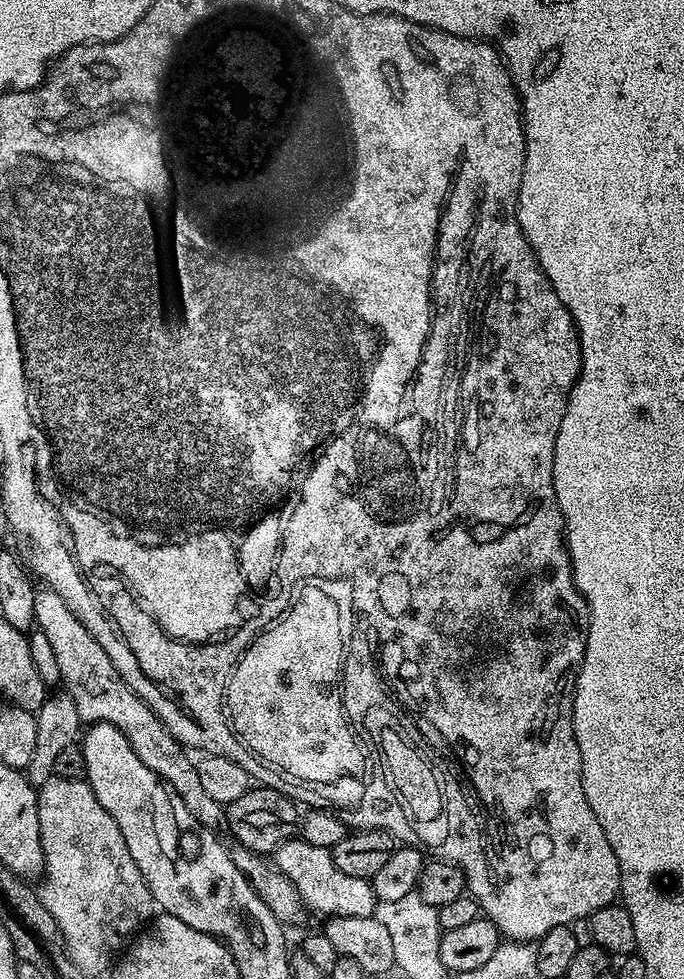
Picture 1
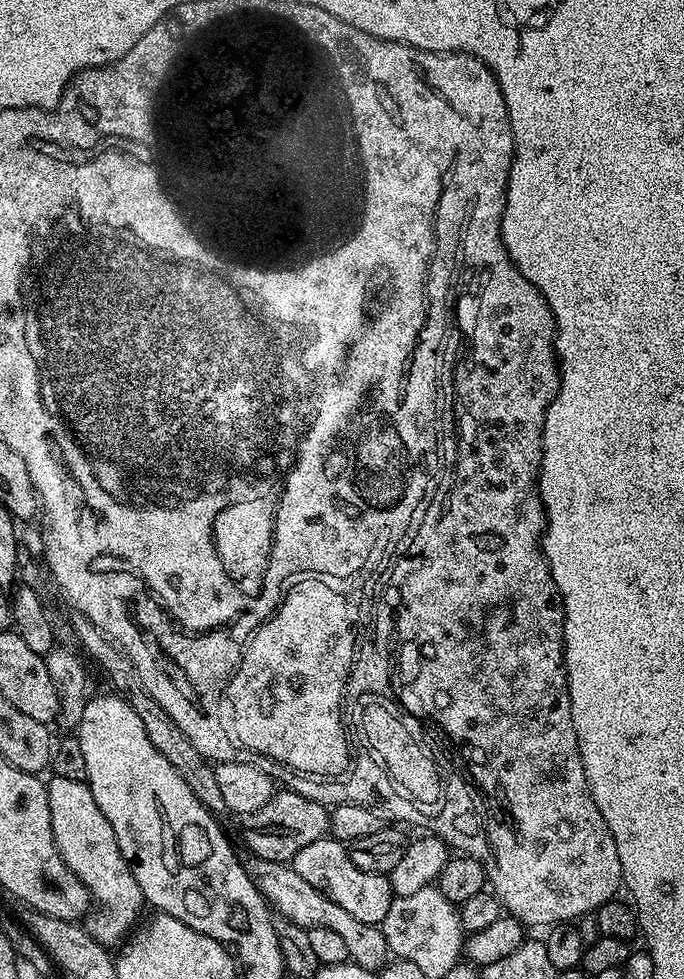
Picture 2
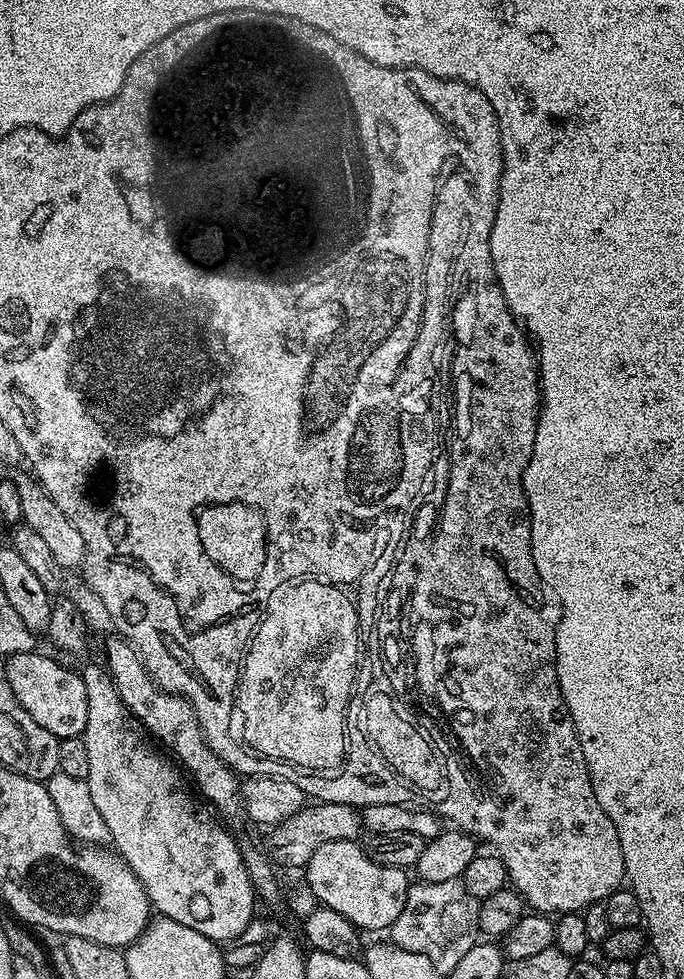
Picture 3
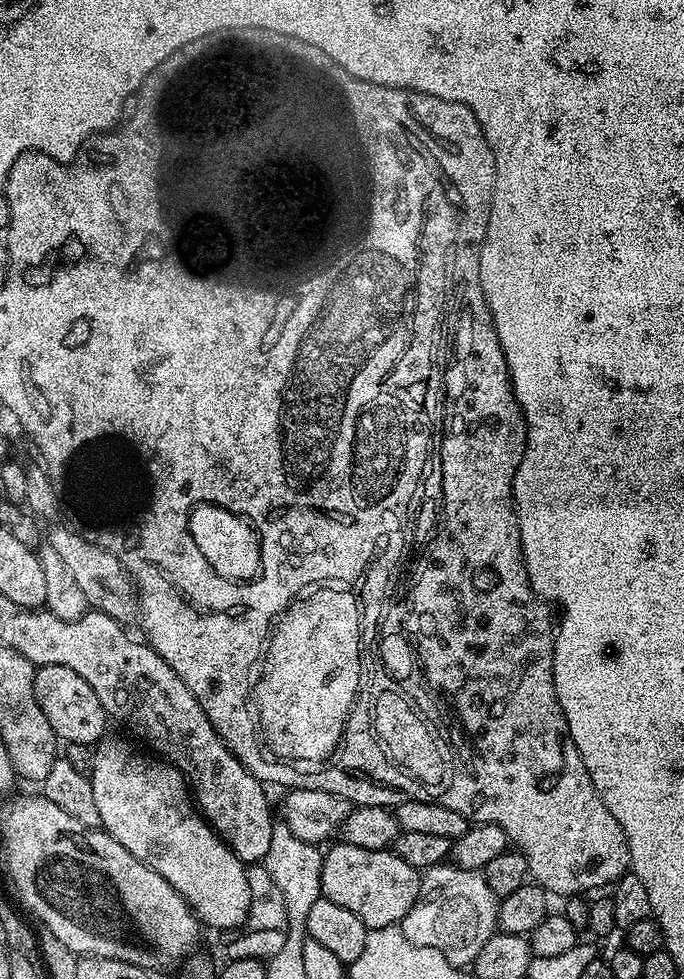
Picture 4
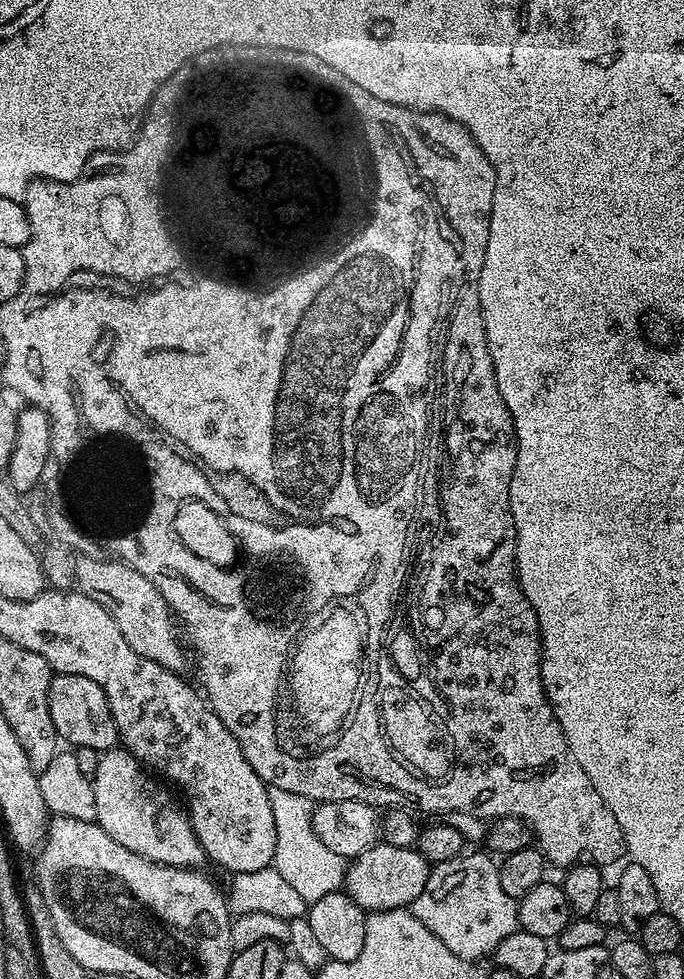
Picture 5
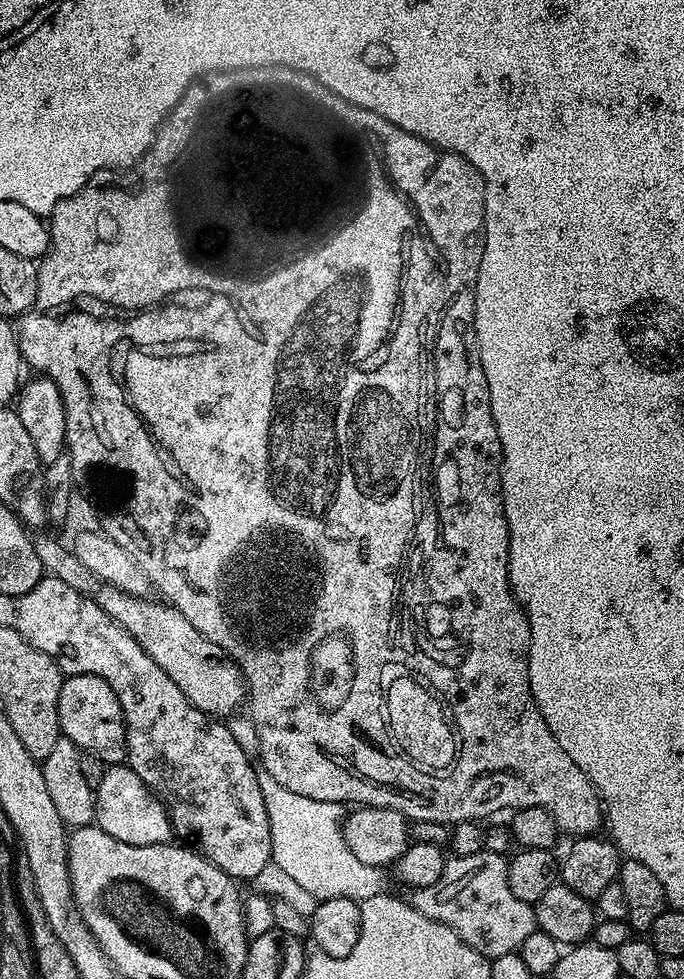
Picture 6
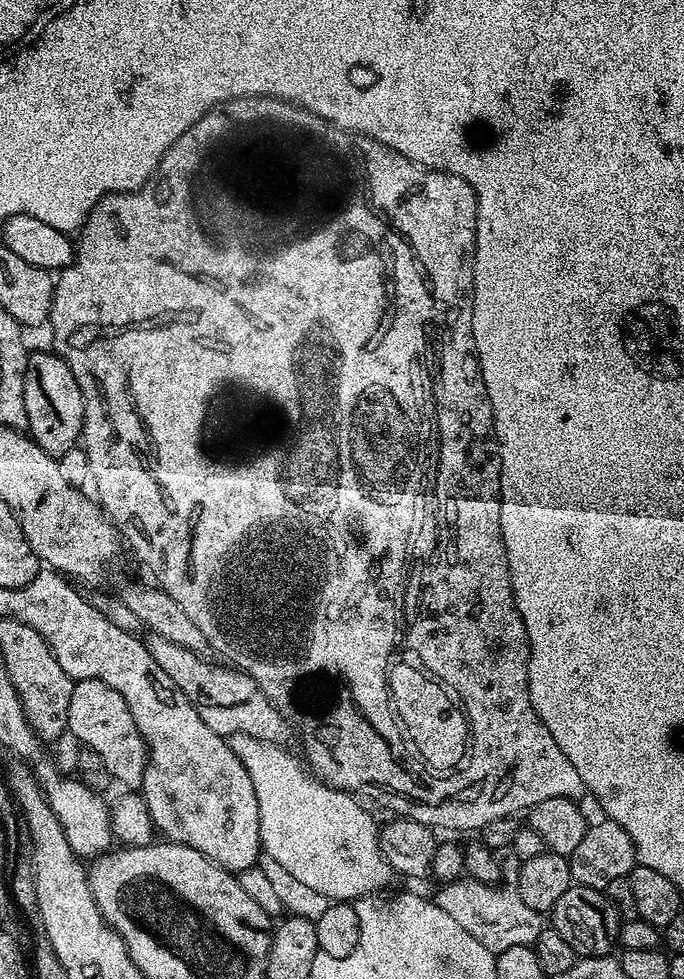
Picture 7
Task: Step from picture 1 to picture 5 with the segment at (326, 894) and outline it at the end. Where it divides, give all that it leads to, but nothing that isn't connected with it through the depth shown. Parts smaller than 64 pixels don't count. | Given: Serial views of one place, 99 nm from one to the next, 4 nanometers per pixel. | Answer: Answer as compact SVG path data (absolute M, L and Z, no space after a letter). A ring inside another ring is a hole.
M377 842L347 865L344 888L349 898L368 914L408 908L414 898L426 890L429 871L428 859L415 847L403 848Z

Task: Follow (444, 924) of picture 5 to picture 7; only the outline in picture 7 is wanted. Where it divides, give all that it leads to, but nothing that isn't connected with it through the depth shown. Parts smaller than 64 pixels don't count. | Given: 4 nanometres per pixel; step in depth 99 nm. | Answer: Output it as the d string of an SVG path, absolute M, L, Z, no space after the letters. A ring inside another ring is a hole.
M471 878L450 880L434 893L434 899L438 906L442 906L442 910L446 910L446 914L450 914L450 918L456 919L462 925L462 930L466 930L473 938L478 938L478 942L482 942L482 946L486 946L486 950L494 954L499 954L502 950L510 950L510 946L535 945L538 934L546 926L545 917L541 913L530 910L530 906L522 902L515 887L500 887L496 884L484 884L482 881Z

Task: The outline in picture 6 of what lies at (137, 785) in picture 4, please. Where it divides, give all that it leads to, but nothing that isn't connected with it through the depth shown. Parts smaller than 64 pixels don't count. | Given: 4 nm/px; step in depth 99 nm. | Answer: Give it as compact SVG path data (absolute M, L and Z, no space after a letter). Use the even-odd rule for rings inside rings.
M127 763L105 767L102 782L94 791L95 823L103 832L110 834L110 838L118 838L118 842L126 842L130 846L167 844L173 839L172 820L164 803L143 784Z

